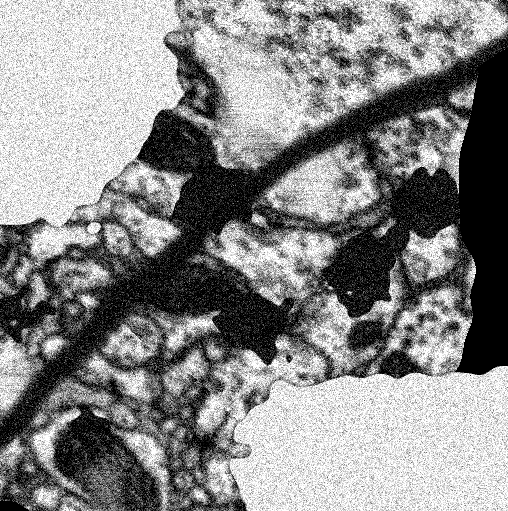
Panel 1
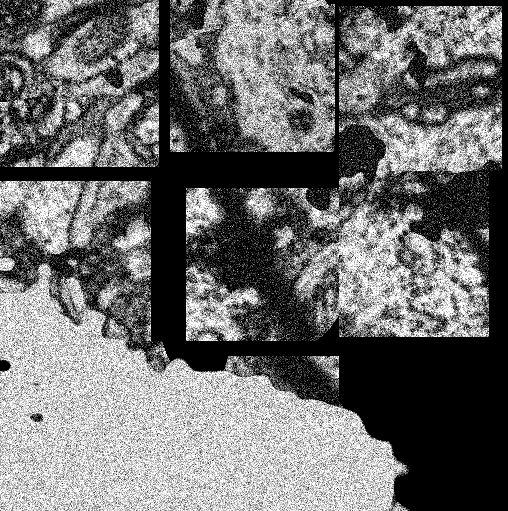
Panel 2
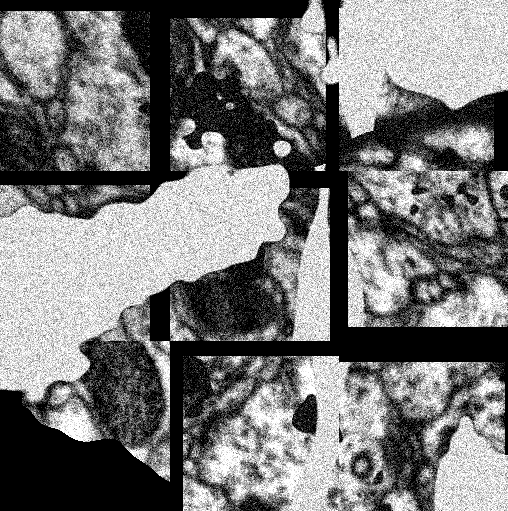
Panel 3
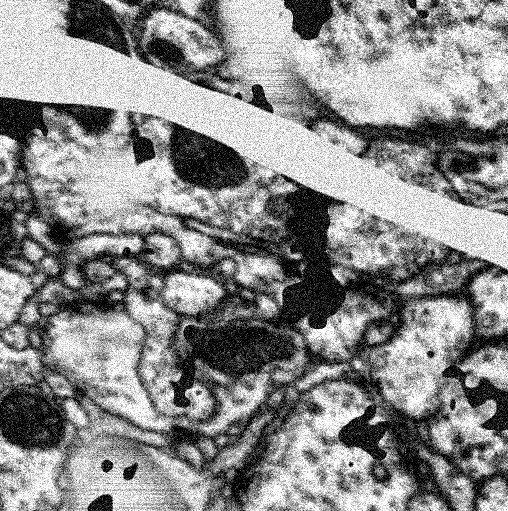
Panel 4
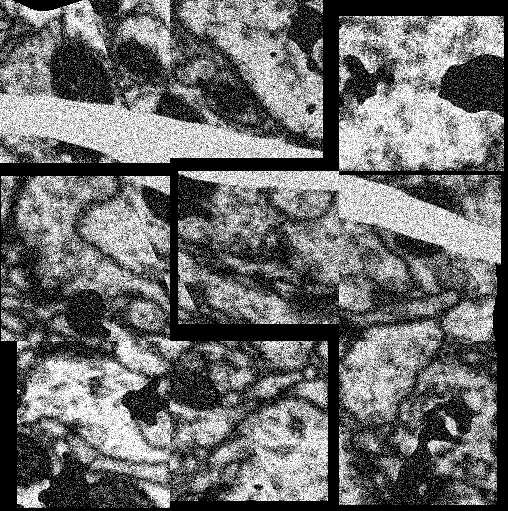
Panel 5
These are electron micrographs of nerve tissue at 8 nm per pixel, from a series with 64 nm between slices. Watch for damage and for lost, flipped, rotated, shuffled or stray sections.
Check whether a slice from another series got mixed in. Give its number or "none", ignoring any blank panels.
2

